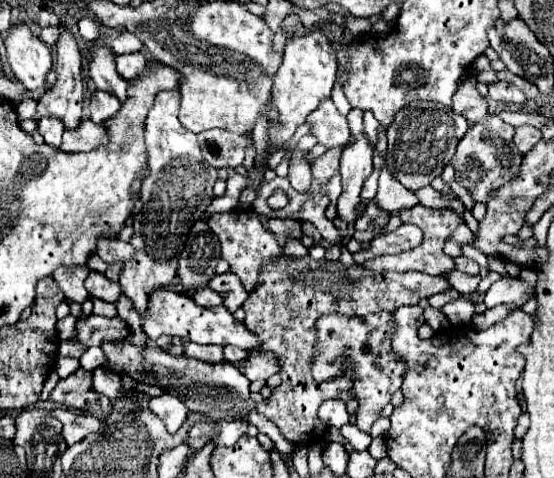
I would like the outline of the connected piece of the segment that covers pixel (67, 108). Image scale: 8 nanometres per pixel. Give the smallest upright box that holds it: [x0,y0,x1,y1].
[35,23,83,129]

